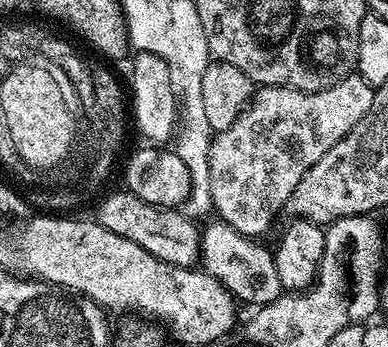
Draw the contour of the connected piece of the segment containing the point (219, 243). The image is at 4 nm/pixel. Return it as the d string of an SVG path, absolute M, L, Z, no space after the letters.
M218 219L212 220L212 225L203 225L201 229L201 249L205 254L205 271L223 284L232 294L235 300L244 305L255 305L262 307L273 303L278 297L283 296L285 290L281 283L280 276L277 275L277 263L274 252L270 248L259 245L258 240L241 235L233 227L229 227L225 222Z

